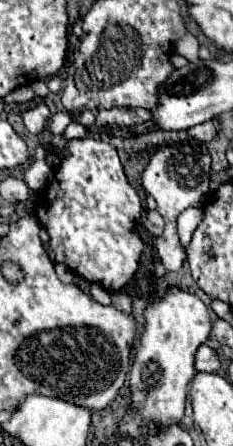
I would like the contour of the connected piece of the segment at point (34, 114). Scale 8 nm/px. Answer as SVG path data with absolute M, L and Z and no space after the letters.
M39 104L27 112L23 112L23 122L31 134L41 134L47 128L51 112L45 104Z

